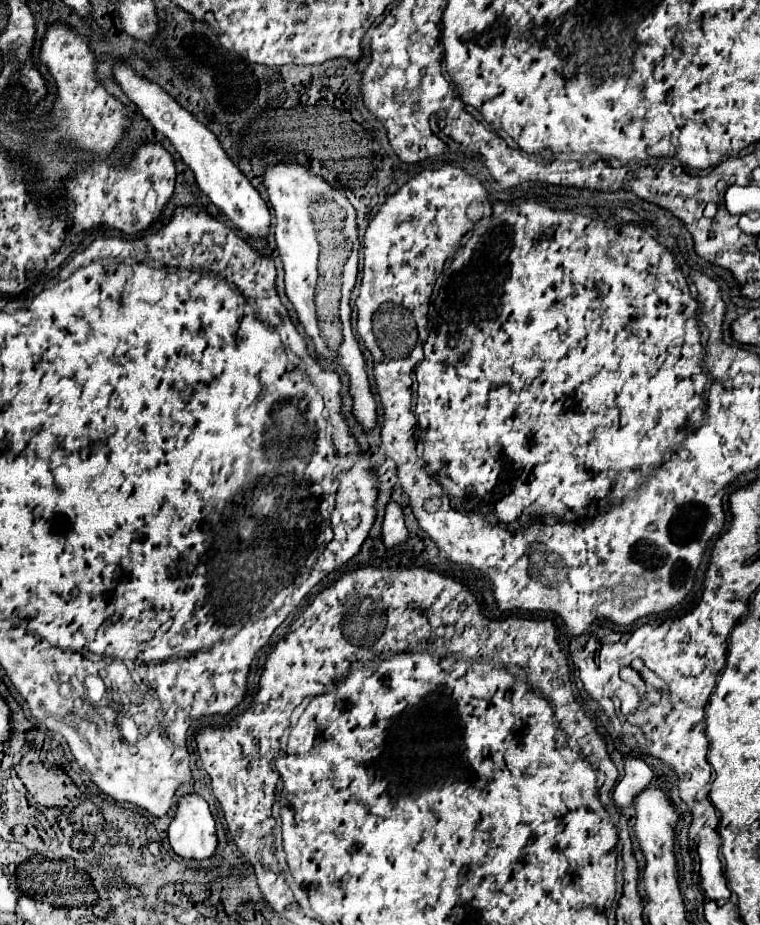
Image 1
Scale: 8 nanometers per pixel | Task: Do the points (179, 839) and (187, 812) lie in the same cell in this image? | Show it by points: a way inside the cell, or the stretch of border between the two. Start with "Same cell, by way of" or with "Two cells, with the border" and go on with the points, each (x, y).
Same cell, by way of (183, 839)

